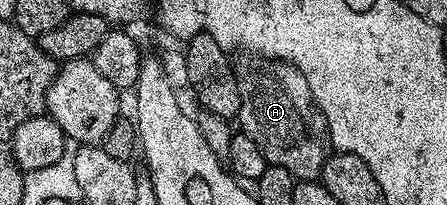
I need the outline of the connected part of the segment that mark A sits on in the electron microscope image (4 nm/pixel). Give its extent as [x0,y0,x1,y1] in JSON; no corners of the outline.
[236,59,332,181]

